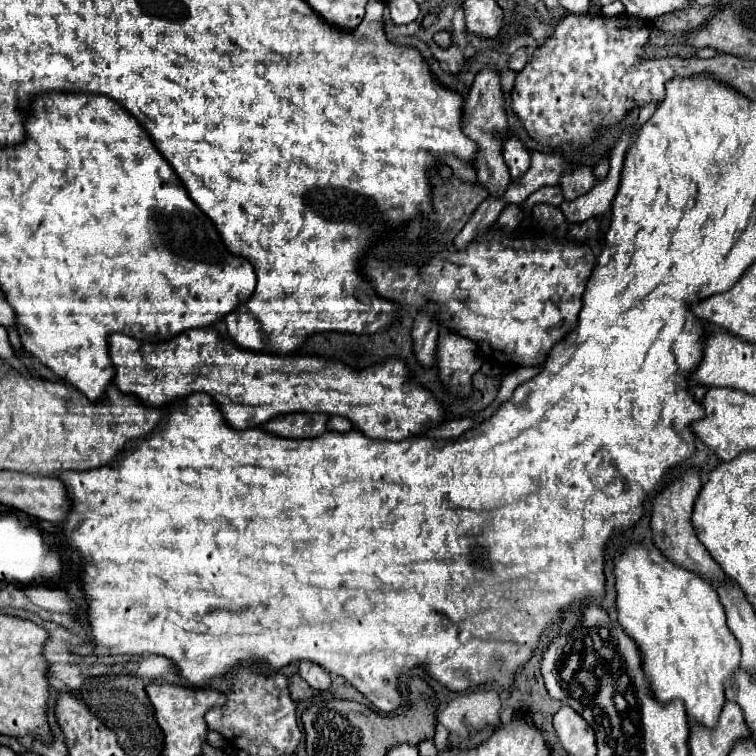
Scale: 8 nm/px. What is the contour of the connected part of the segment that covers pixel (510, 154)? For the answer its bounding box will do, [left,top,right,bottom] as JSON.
[502,136,530,182]

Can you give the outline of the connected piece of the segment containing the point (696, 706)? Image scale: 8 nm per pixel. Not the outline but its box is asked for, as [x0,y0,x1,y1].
[616,544,740,728]

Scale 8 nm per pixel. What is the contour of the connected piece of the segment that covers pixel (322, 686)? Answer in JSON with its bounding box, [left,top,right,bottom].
[300,660,332,690]

